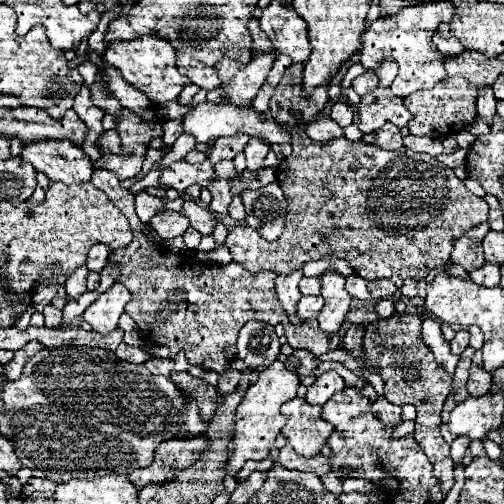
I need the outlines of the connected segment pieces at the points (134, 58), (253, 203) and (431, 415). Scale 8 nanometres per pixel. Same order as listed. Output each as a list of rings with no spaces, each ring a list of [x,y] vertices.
[[[140,36],[134,40],[116,40],[110,42],[104,50],[104,62],[108,66],[114,66],[122,78],[146,94],[150,102],[154,104],[164,104],[170,100],[176,100],[186,84],[190,84],[188,76],[180,74],[176,68],[176,52],[172,50],[170,42],[164,42],[162,38],[152,38],[152,36]]]
[[[278,182],[260,190],[246,190],[242,194],[246,208],[246,224],[260,232],[266,240],[276,240],[282,234],[286,222],[286,198]]]
[[[394,314],[388,320],[374,320],[372,324],[368,324],[364,334],[364,350],[366,350],[366,360],[372,362],[372,366],[378,368],[378,374],[384,378],[386,384],[384,396],[388,398],[388,402],[398,406],[414,404],[418,408],[414,440],[430,458],[434,474],[438,478],[438,486],[446,496],[454,484],[452,476],[454,462],[450,458],[450,444],[440,436],[440,424],[442,424],[440,412],[450,394],[454,374],[448,374],[446,370],[436,366],[432,352],[424,346],[420,338],[420,318],[414,314],[404,314],[404,316]]]

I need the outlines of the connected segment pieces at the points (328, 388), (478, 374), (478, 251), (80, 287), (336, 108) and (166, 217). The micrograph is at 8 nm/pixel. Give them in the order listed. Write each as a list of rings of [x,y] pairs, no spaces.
[[[334,370],[324,372],[324,374],[320,374],[320,376],[316,378],[316,382],[308,388],[308,392],[306,392],[306,402],[308,402],[308,404],[318,404],[318,406],[322,406],[322,404],[326,404],[336,392],[340,392],[340,390],[344,390],[344,388],[346,388],[346,384],[344,384],[344,380],[338,376],[338,372],[334,372]]]
[[[478,350],[472,356],[468,392],[470,392],[470,396],[482,396],[482,394],[486,394],[490,390],[490,386],[492,386],[492,374],[482,368],[482,352]]]
[[[482,222],[468,230],[464,236],[460,236],[452,250],[452,262],[464,266],[468,272],[482,268],[486,262],[482,254],[482,240],[488,234],[488,230],[490,230],[488,222]]]
[[[80,266],[64,284],[66,288],[66,294],[68,294],[68,300],[74,300],[78,296],[82,296],[86,292],[86,276],[88,276],[88,268],[86,266]]]
[[[336,102],[334,106],[332,106],[332,120],[334,122],[338,122],[342,128],[346,128],[348,124],[352,124],[354,122],[354,112],[352,112],[352,108],[350,108],[350,104],[346,104],[346,102]]]
[[[164,210],[164,212],[160,212],[160,214],[156,214],[152,218],[152,230],[156,230],[156,234],[160,238],[176,238],[176,236],[182,236],[188,226],[190,226],[188,218],[184,214],[180,214],[180,212]]]

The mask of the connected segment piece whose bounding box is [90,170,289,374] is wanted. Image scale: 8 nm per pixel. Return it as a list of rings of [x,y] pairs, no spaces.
[[[94,170],[90,182],[92,186],[104,190],[112,202],[116,202],[118,210],[128,218],[130,228],[134,230],[134,240],[126,248],[114,250],[108,256],[108,264],[120,266],[118,282],[132,290],[126,314],[140,328],[144,342],[168,346],[174,354],[184,350],[192,366],[222,374],[236,358],[236,338],[248,320],[262,320],[272,326],[284,326],[289,322],[274,292],[276,274],[252,274],[236,262],[226,266],[204,264],[170,250],[158,250],[160,246],[146,240],[144,224],[134,212],[134,196],[120,188],[116,174],[110,170]]]

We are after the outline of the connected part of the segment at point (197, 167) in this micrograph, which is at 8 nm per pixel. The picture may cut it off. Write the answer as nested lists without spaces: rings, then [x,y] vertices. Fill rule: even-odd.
[[[180,160],[180,162],[174,162],[174,168],[162,170],[160,180],[162,184],[182,194],[190,184],[200,184],[202,188],[210,186],[210,182],[216,180],[216,174],[214,174],[214,166],[210,164],[210,160],[204,160],[202,164],[188,164]]]

